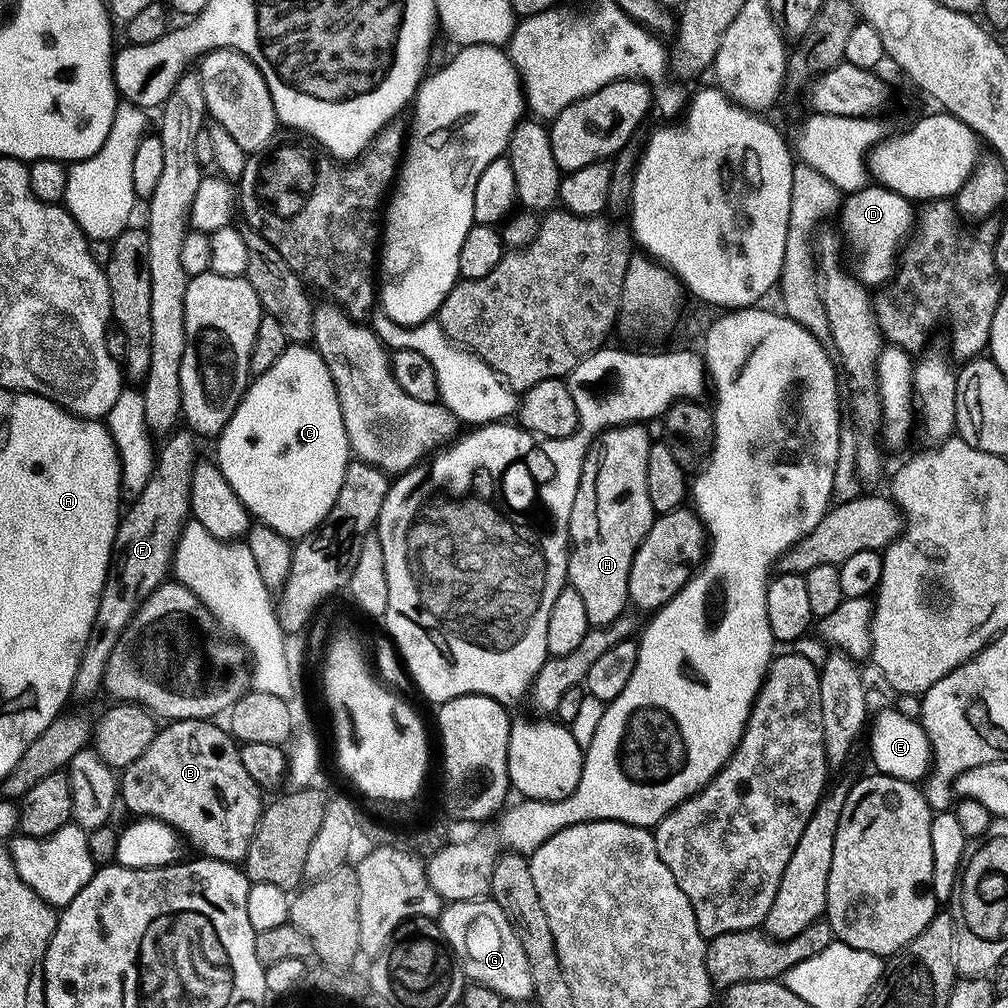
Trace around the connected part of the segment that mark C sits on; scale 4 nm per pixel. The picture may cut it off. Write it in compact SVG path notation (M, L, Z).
M292 344L284 351L282 358L278 358L278 362L274 362L274 366L270 366L270 370L266 370L266 374L255 377L249 383L247 392L240 400L240 405L236 407L234 414L229 418L228 425L219 429L219 436L220 441L216 444L216 457L214 457L215 463L226 478L226 482L230 482L234 494L238 494L244 507L259 523L278 530L278 534L283 536L299 538L314 531L324 521L326 514L334 506L334 498L338 498L338 490L342 490L342 478L346 474L346 466L350 462L350 449L348 435L342 422L342 410L338 402L336 387L330 378L330 370L326 366L326 362L320 357L320 353L316 351L315 347Z

